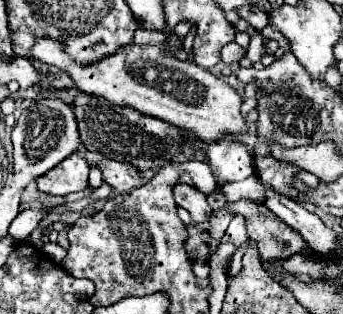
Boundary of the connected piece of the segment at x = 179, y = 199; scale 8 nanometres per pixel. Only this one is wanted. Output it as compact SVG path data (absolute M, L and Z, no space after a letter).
M179 184L179 186L175 186L173 194L175 194L177 206L179 206L179 208L185 208L185 210L191 214L191 218L193 218L195 224L203 224L203 222L209 220L211 208L209 208L207 198L205 198L203 192L199 192L199 190L193 188L193 186Z

